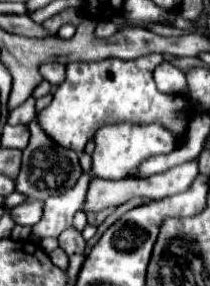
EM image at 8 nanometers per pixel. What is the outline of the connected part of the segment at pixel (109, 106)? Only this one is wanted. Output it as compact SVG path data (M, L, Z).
M155 53L133 61L107 58L89 63L69 63L65 81L57 87L51 105L37 115L39 127L43 127L45 135L49 135L57 145L79 153L95 137L99 127L123 121L137 125L161 123L185 143L193 102L182 94L157 91L153 71L161 61L161 54Z

